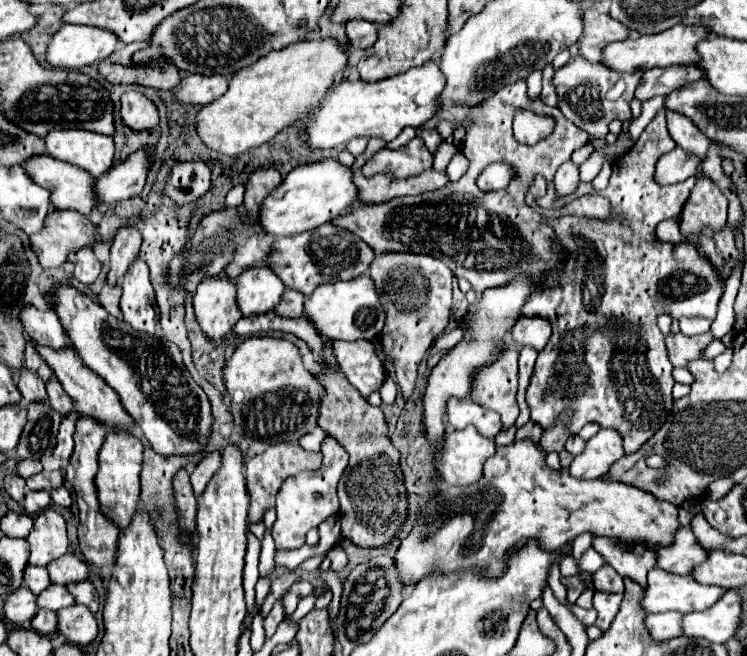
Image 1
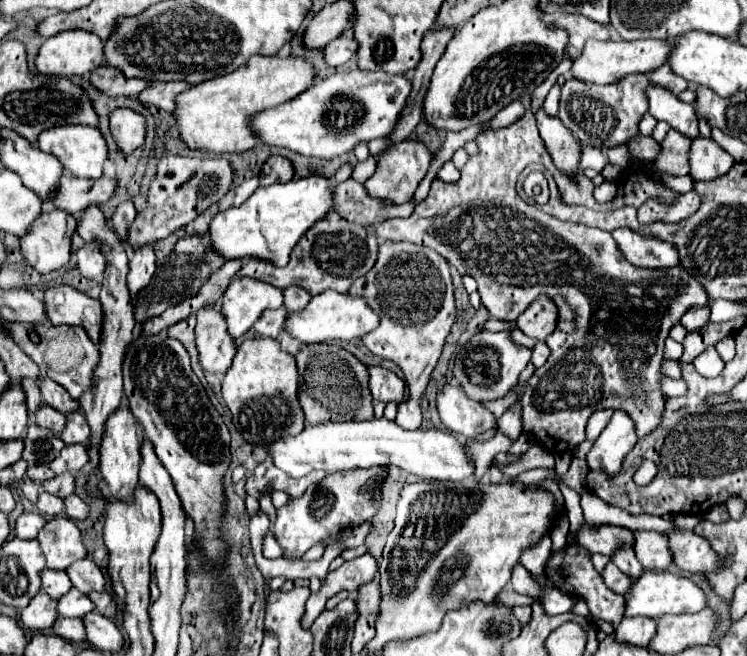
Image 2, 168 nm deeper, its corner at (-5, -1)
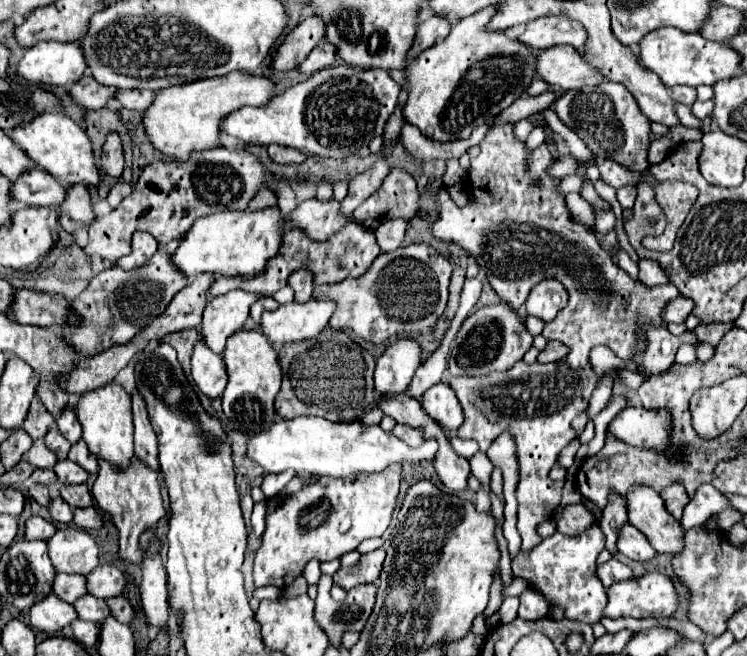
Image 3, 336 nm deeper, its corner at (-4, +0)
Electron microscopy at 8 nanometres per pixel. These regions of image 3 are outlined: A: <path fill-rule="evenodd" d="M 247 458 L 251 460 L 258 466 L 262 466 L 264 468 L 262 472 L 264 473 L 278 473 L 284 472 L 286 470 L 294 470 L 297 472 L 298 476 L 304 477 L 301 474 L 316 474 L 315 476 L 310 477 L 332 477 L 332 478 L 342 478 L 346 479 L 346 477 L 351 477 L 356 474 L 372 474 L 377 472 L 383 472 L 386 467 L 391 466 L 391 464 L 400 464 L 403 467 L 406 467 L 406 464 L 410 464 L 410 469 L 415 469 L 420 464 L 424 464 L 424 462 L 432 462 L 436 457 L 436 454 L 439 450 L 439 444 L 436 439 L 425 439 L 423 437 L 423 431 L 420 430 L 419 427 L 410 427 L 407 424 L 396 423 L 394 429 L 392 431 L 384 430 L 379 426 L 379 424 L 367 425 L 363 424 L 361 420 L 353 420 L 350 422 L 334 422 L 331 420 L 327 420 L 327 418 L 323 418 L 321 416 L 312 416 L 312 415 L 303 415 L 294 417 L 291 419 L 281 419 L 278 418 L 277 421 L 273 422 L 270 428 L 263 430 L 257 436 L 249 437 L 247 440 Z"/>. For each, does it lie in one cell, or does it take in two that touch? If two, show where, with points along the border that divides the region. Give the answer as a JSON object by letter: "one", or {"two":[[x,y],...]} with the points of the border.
{"A":{"two":[[390,431],[410,446],[416,446],[425,439]]}}

